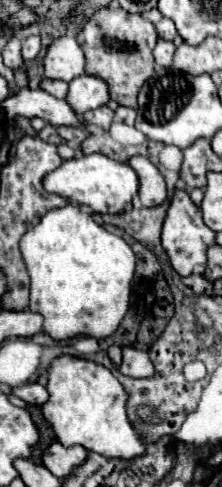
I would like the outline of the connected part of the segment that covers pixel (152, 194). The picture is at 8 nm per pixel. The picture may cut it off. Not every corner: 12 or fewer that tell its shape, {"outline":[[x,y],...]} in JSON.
{"outline":[[130,159],[144,207],[162,205],[166,181],[150,159]]}

